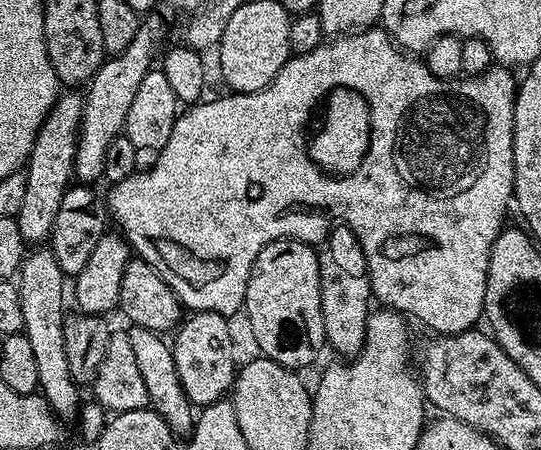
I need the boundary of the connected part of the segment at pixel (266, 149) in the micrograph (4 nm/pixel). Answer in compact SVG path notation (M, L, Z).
M371 27L361 31L355 31L345 35L335 36L333 39L323 40L312 51L300 53L291 56L289 61L284 63L284 67L280 67L280 71L276 75L276 79L272 79L272 83L268 83L268 87L264 87L255 93L235 93L231 92L230 97L218 97L215 101L209 99L203 100L201 103L191 104L189 107L183 108L179 112L176 123L172 127L172 135L168 139L168 143L164 143L162 149L157 150L154 166L151 169L143 168L141 171L135 172L133 177L124 179L123 181L115 181L109 186L110 197L108 196L108 213L120 230L131 250L141 260L146 261L158 272L161 277L166 280L168 287L178 296L179 301L187 310L197 311L200 313L220 313L223 315L231 315L243 308L246 303L246 288L248 287L248 279L252 267L256 263L256 255L260 255L260 251L268 243L273 241L303 241L305 245L315 247L321 246L330 233L337 226L344 224L353 231L356 239L360 243L360 247L366 256L366 272L370 279L370 292L375 302L381 303L385 308L393 309L396 313L415 317L422 325L427 325L430 329L435 329L435 334L449 335L452 333L465 333L468 329L473 329L479 322L483 320L484 314L484 295L486 294L486 284L488 283L488 259L492 251L492 243L497 239L498 234L504 228L502 220L506 217L506 208L511 208L514 201L514 98L516 96L516 77L514 77L509 68L491 67L486 69L478 77L459 76L455 80L446 80L444 78L434 77L429 67L423 63L417 56L411 55L409 52L403 51L394 44L389 33L381 27Z

